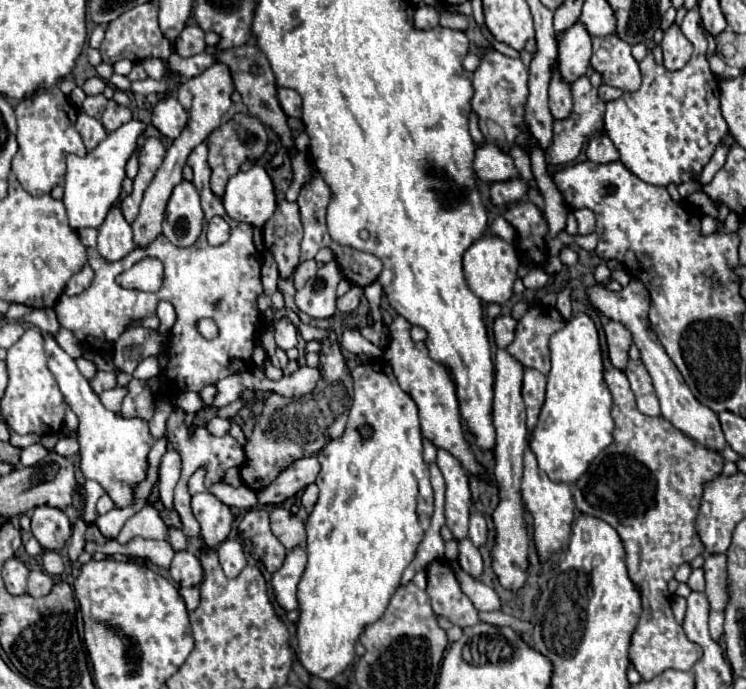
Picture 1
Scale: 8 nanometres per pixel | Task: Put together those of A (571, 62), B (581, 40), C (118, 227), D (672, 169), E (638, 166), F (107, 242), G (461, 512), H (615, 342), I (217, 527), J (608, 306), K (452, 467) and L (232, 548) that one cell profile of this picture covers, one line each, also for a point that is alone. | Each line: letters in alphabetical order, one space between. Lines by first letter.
A B
C F
D E
G K
H
I
J
L

